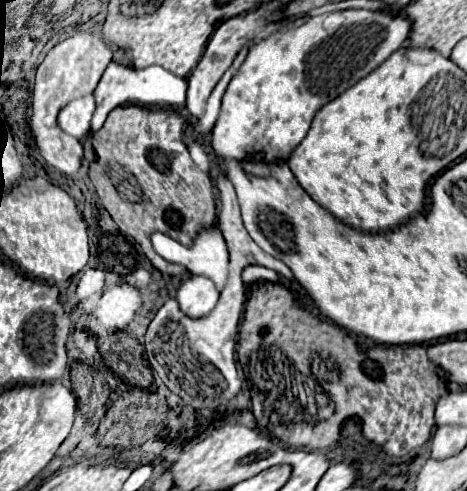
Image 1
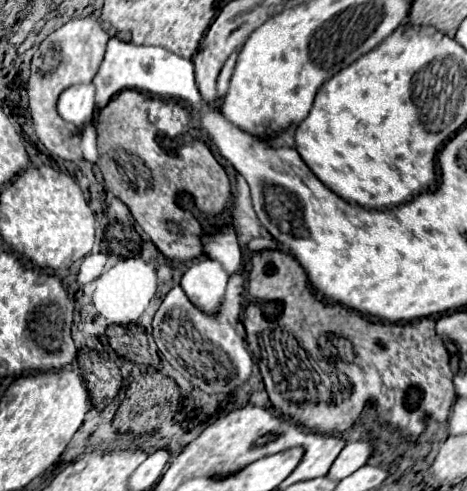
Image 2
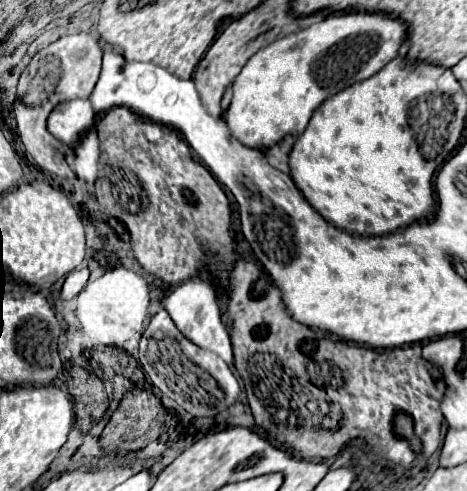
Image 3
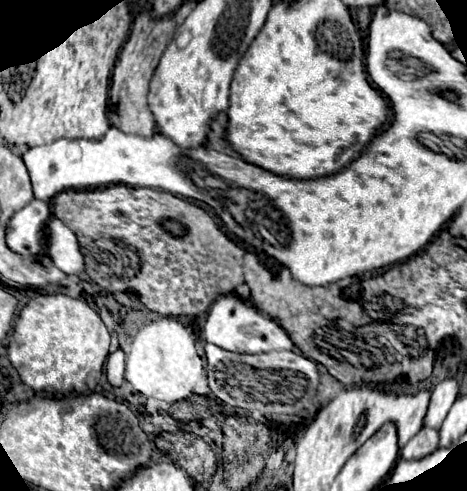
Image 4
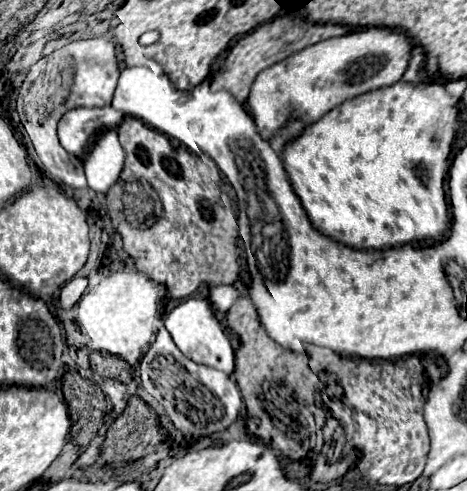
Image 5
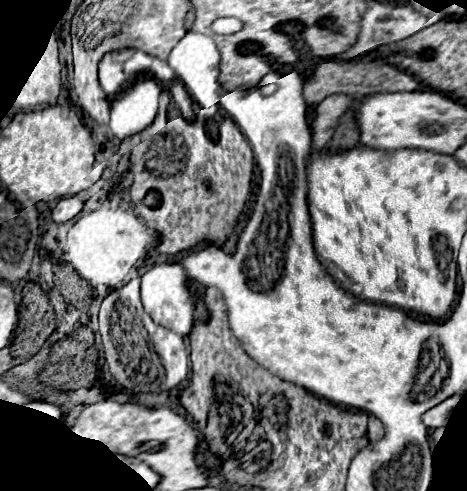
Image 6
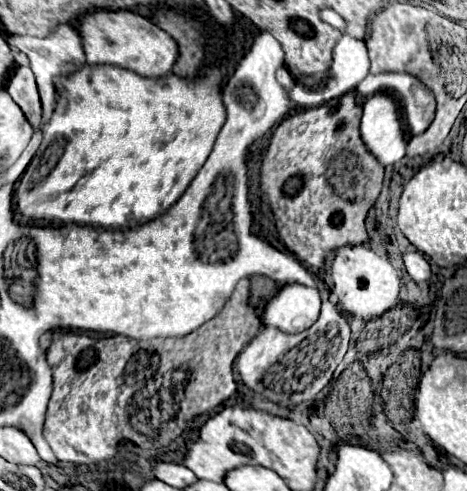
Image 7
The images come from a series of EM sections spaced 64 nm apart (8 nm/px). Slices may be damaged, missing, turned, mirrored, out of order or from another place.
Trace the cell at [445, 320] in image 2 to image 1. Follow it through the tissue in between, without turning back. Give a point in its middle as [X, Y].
[459, 358]

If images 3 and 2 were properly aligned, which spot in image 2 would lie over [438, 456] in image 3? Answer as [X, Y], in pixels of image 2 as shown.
[453, 429]

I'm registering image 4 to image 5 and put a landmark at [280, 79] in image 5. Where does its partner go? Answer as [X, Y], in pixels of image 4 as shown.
[172, 84]

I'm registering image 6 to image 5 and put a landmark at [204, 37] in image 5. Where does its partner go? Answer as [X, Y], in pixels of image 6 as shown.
[277, 45]

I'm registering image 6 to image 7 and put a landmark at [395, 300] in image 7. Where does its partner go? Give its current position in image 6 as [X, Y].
[69, 251]

